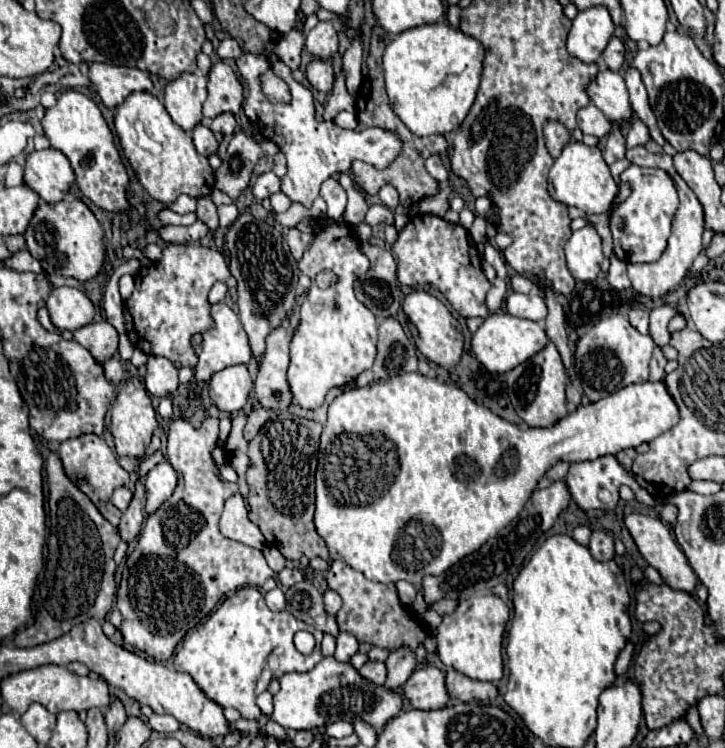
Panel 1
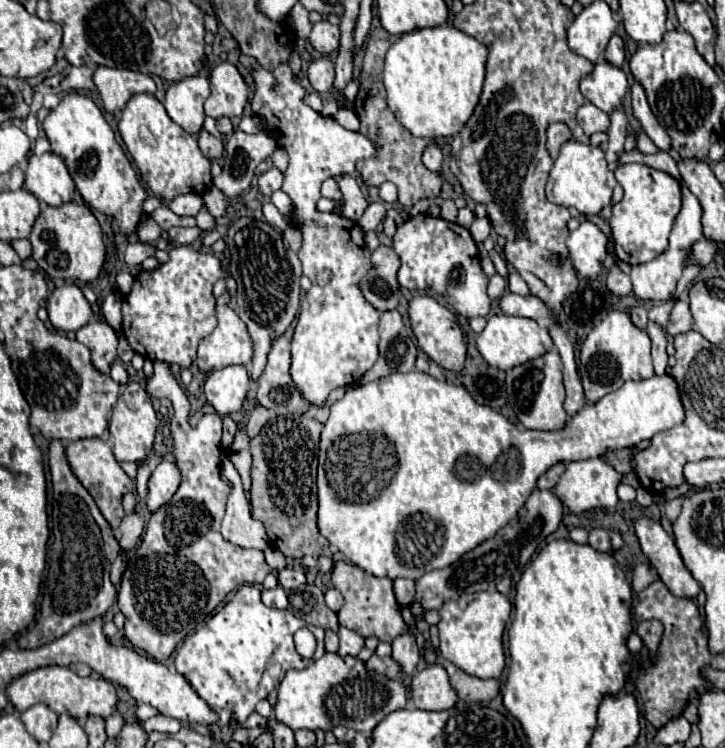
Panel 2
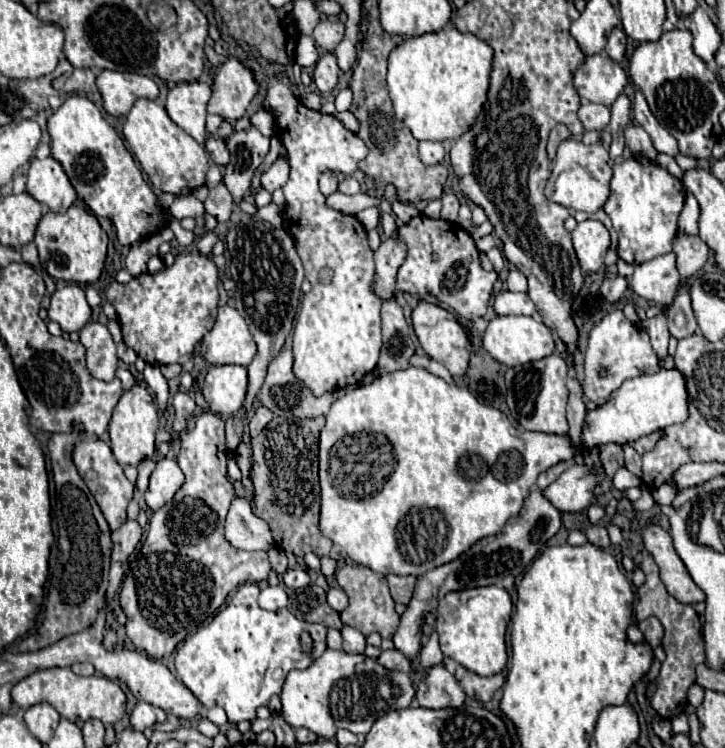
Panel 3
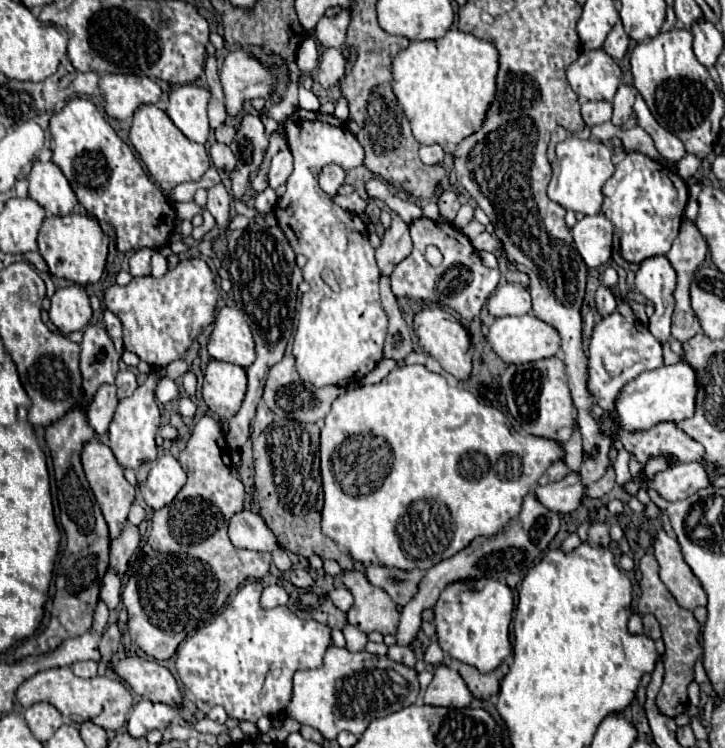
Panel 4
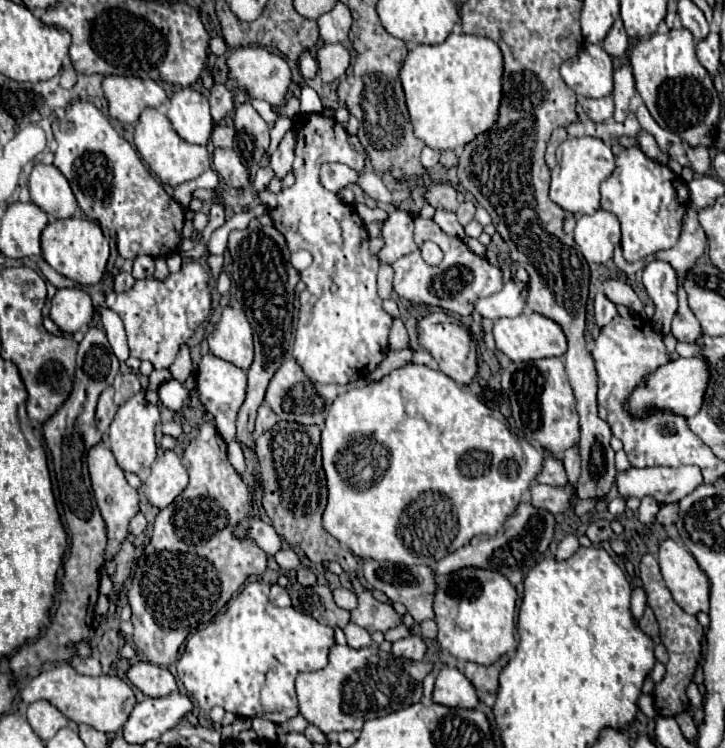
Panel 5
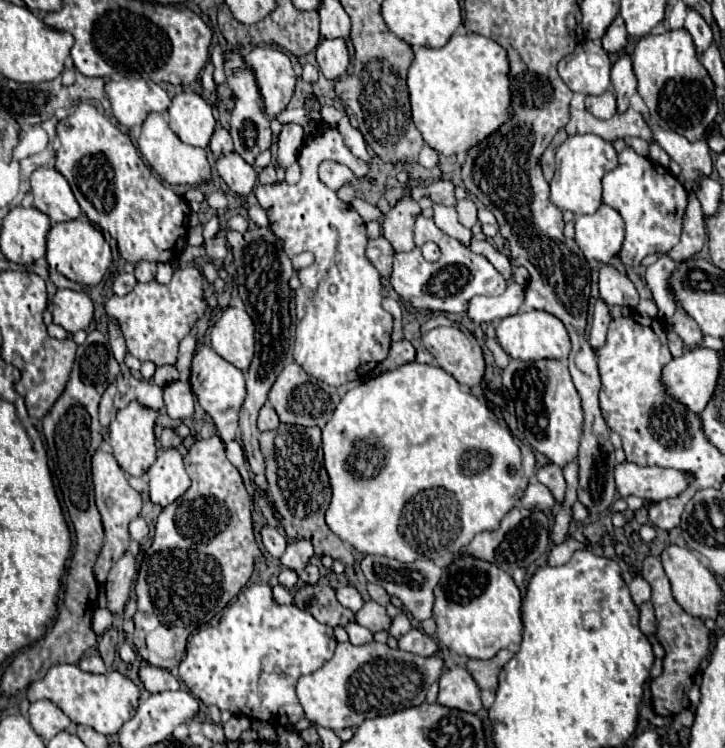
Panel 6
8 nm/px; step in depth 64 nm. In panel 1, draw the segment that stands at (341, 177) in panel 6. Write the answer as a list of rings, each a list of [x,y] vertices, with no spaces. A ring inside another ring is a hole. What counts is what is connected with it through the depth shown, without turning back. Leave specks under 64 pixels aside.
[[[328,178],[322,188],[320,188],[320,196],[326,200],[328,204],[328,216],[334,220],[340,220],[346,208],[346,192],[344,188],[338,184],[336,178]]]

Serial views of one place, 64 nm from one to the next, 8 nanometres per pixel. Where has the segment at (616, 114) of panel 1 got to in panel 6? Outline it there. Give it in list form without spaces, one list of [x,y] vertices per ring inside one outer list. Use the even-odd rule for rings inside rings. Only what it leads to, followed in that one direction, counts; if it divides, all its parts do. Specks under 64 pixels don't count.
[[[586,40],[558,64],[558,74],[572,92],[602,94],[610,88],[610,66],[606,50]]]

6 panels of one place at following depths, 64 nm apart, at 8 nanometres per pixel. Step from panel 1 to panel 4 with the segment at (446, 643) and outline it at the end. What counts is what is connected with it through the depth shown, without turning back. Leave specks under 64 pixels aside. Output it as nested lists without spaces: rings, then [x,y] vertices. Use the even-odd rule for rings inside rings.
[[[476,578],[476,580],[462,580],[448,584],[436,606],[434,606],[434,624],[438,634],[440,648],[450,654],[452,658],[476,666],[480,672],[490,672],[512,652],[510,644],[510,622],[512,622],[512,610],[514,610],[514,594],[506,582],[498,582],[496,578]]]

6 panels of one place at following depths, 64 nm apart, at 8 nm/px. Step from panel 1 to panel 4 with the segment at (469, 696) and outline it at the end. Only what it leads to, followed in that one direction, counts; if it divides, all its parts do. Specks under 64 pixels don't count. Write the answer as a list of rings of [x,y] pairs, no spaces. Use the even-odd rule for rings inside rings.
[[[504,662],[496,670],[492,670],[490,674],[482,674],[480,670],[474,670],[474,666],[466,666],[466,664],[462,664],[458,672],[464,678],[464,682],[470,688],[470,692],[474,694],[474,698],[488,700],[490,696],[498,694],[500,678],[506,674],[506,670],[508,670],[508,664]]]

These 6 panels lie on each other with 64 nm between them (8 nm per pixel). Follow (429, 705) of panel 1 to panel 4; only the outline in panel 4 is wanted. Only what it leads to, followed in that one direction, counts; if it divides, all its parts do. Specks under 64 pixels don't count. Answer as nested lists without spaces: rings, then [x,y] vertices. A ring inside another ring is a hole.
[[[440,664],[434,672],[434,680],[430,682],[424,702],[432,706],[454,706],[464,708],[472,702],[470,690],[466,690],[466,682],[462,682],[462,676],[456,670],[450,670],[448,666]]]

